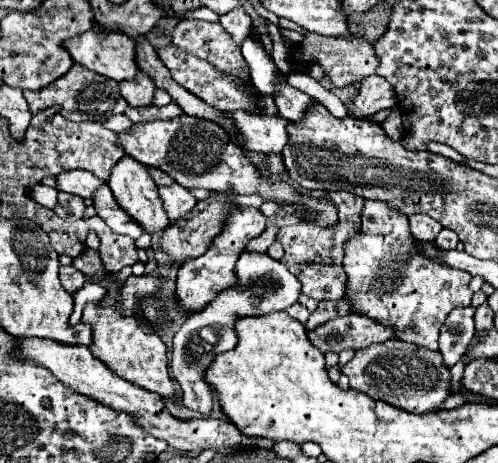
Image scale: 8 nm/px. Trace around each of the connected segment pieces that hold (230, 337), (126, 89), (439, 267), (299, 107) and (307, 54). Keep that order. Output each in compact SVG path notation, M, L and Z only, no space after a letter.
M242 252L242 256L238 258L238 264L236 264L236 274L238 274L238 286L220 292L214 298L214 302L210 302L204 310L190 314L172 340L170 372L182 388L182 404L204 416L210 416L212 398L214 398L208 382L204 380L204 372L208 370L208 366L212 364L212 360L218 354L228 352L236 346L238 338L234 332L234 324L236 324L238 316L286 310L300 296L298 278L292 276L282 262L270 258L268 254Z
M138 72L136 80L122 80L120 82L120 94L134 108L150 106L154 90L156 90L154 82L144 72Z
M366 200L360 216L360 236L348 240L344 244L344 272L348 276L346 282L346 296L344 300L350 302L352 312L368 316L378 324L390 326L394 330L396 340L412 342L416 346L424 346L428 350L438 352L438 332L446 320L446 316L460 306L470 306L472 290L470 290L470 274L464 270L456 270L448 264L440 264L434 258L426 256L422 250L416 248L416 240L410 234L408 218L390 210L384 202Z
M282 74L280 80L276 80L276 84L280 84L280 92L276 92L274 102L280 110L280 116L284 116L286 120L300 120L300 116L312 106L314 100L308 98L304 92L296 90L294 86L290 86L286 78L282 78Z
M312 32L312 34L306 34L306 40L302 44L298 44L290 52L290 56L292 56L294 66L308 66L312 62L320 62L324 72L330 76L330 80L338 88L360 82L364 76L374 74L378 68L378 56L374 54L374 48L362 38L344 40L344 38L334 38L334 36L328 38L328 36L320 36L320 34Z

